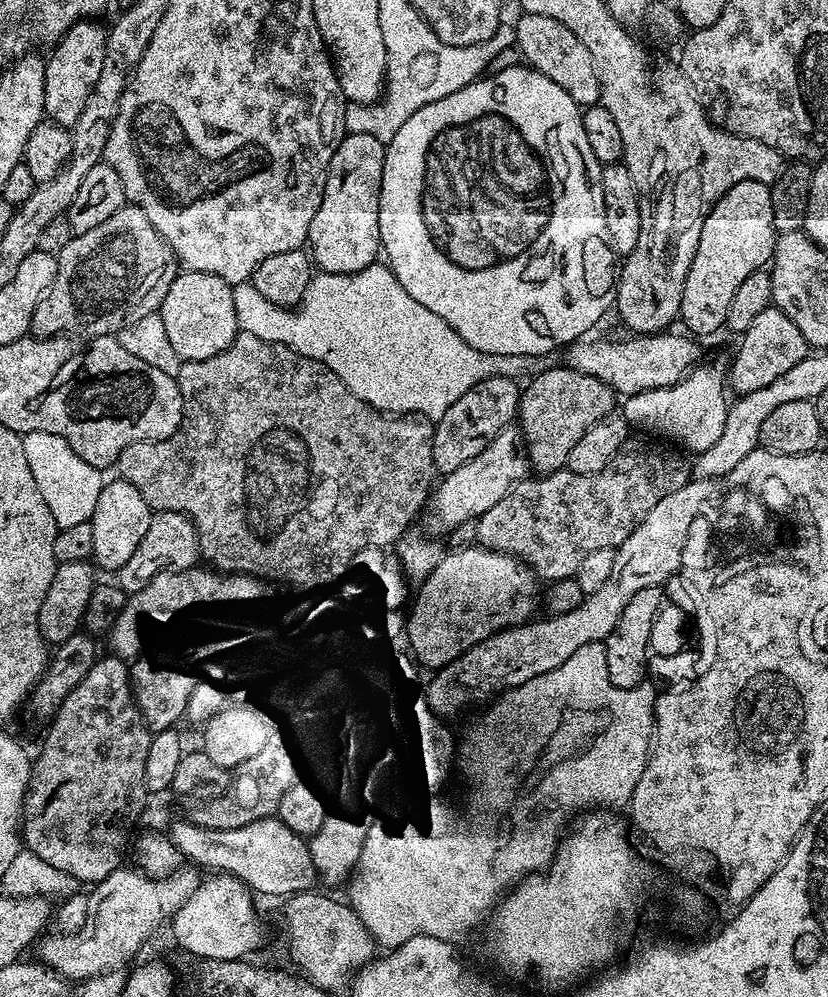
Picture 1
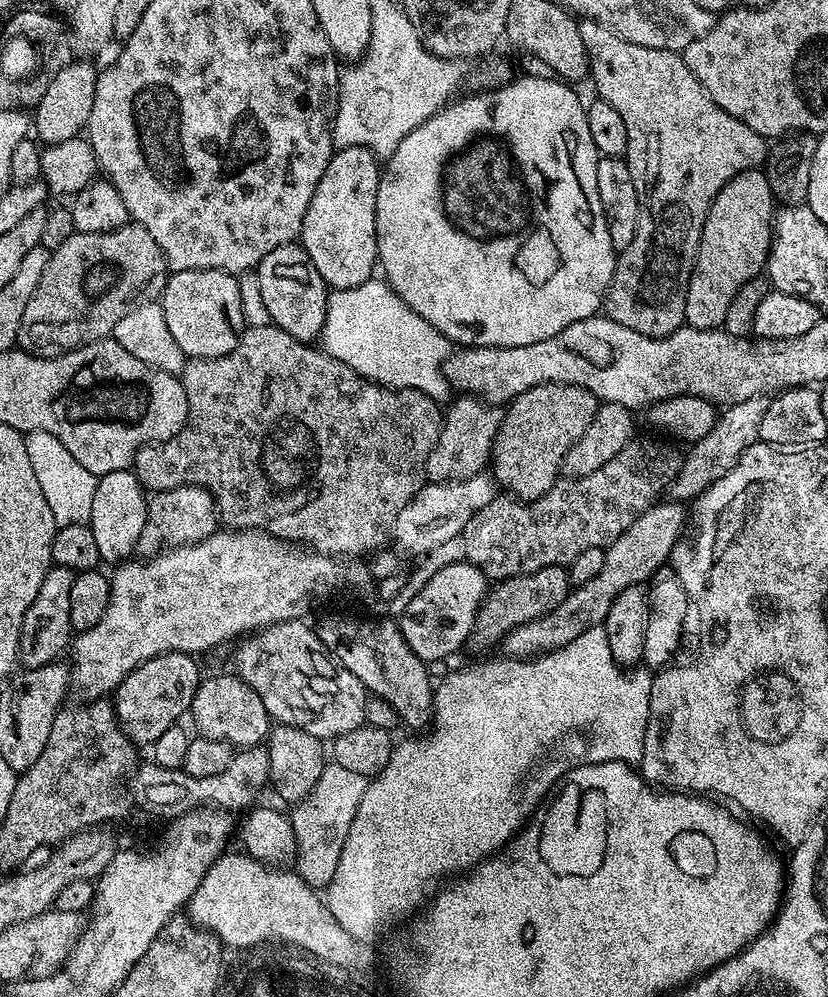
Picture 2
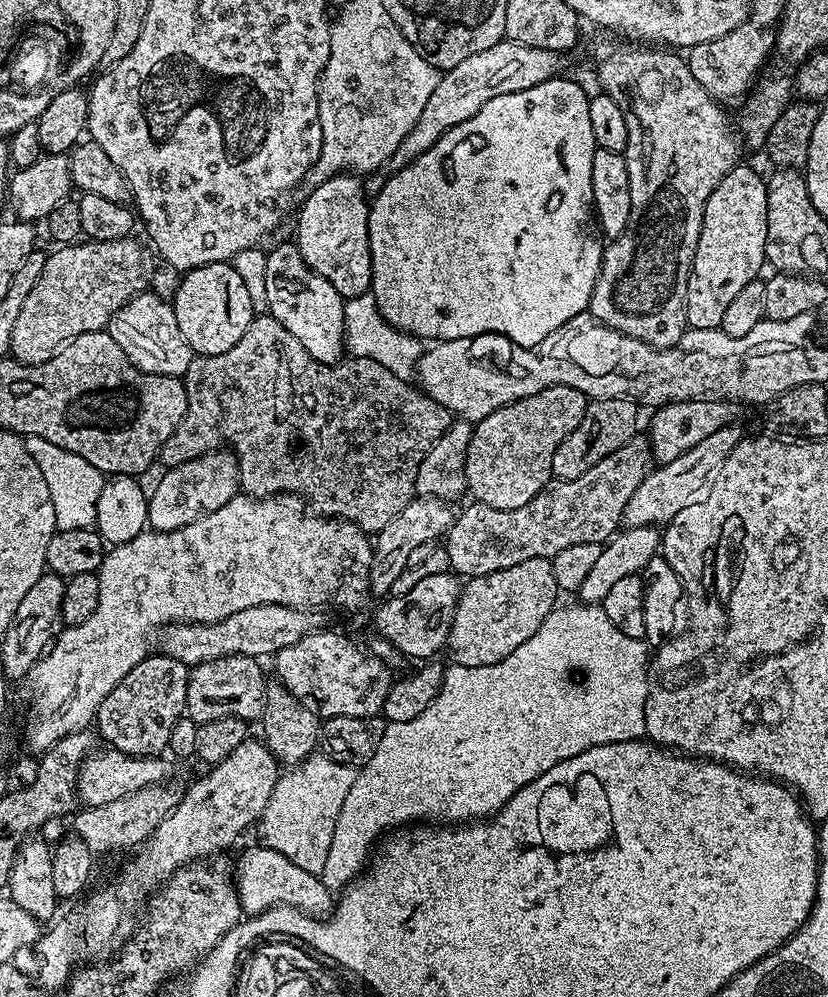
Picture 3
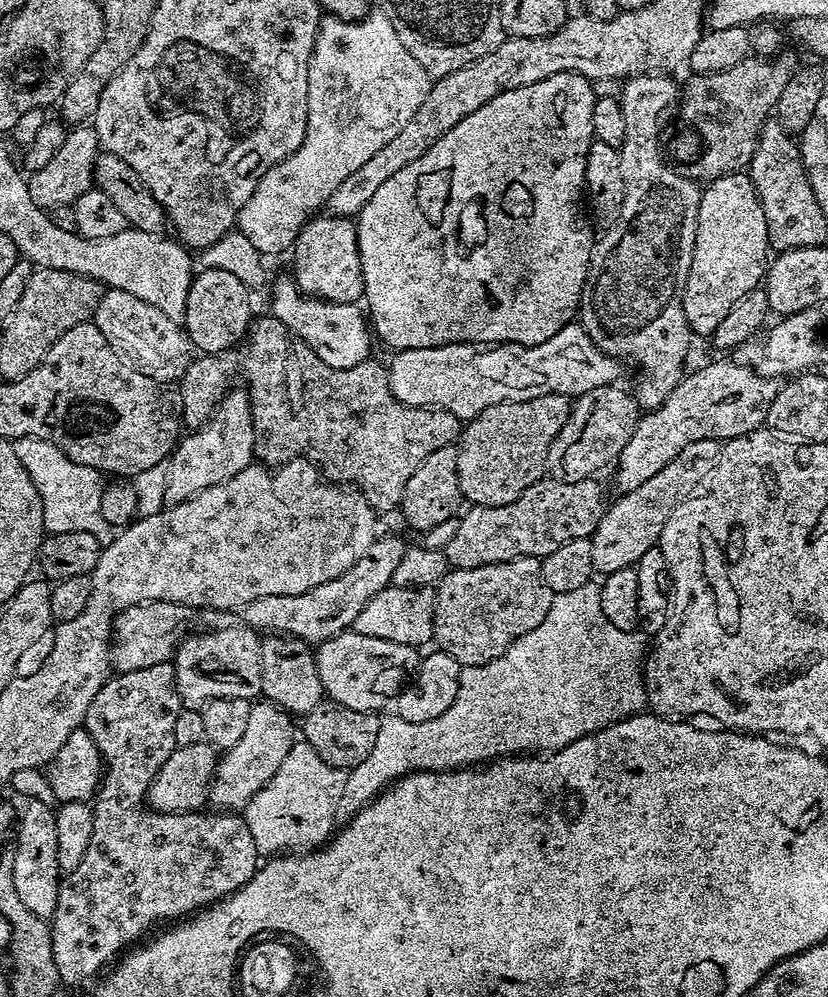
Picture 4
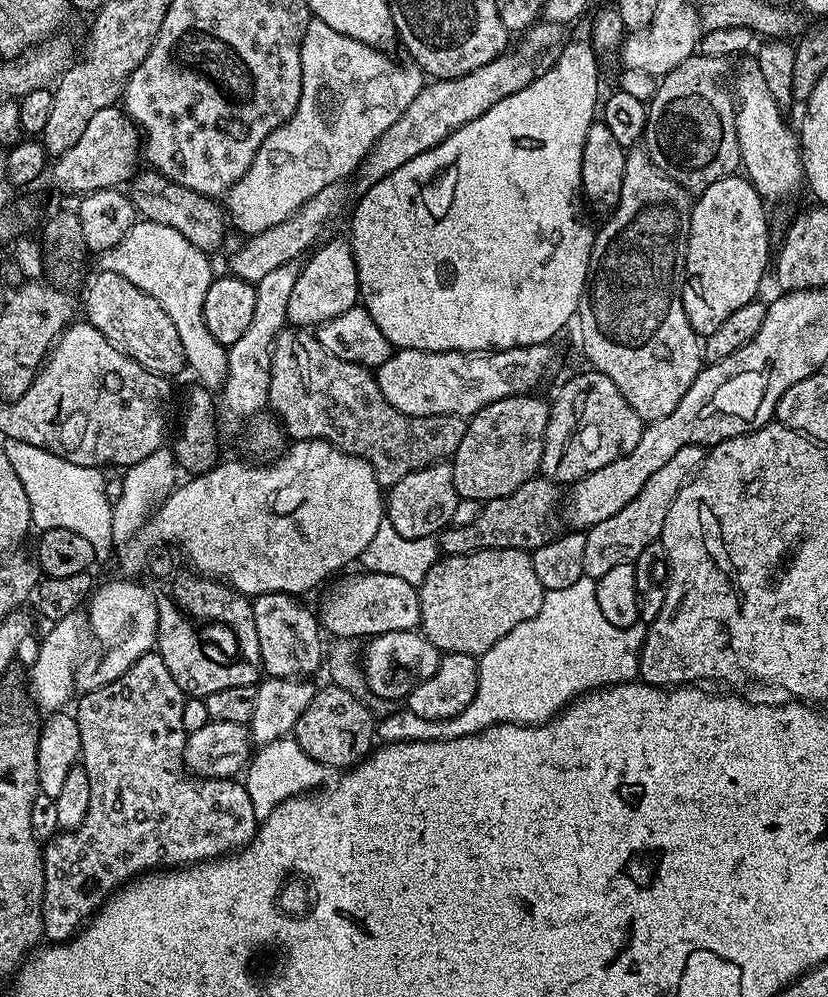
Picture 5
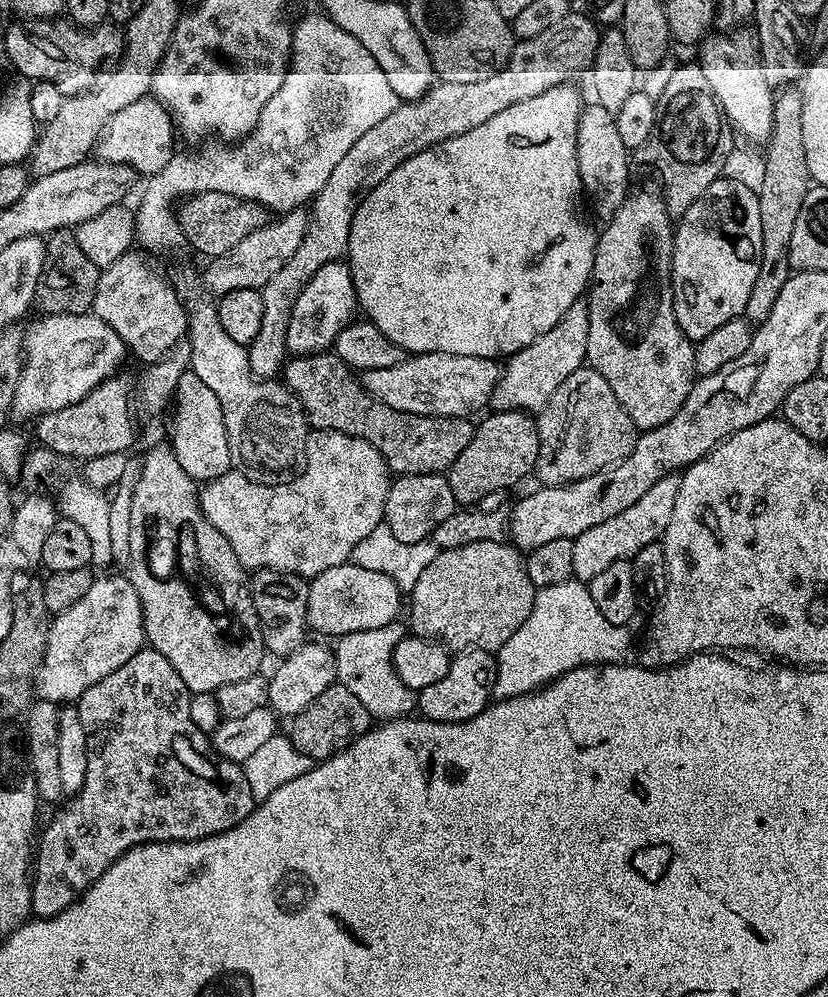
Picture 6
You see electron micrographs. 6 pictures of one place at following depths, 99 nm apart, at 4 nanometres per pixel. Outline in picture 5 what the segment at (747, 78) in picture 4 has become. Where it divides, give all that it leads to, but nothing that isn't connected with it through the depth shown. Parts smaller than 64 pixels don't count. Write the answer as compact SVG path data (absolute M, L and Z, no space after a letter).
M693 54L659 81L660 84L647 101L648 125L642 141L643 151L652 160L652 165L690 194L699 194L711 184L733 175L741 167L740 147L736 133L736 101L731 87L724 85L724 67L721 61Z

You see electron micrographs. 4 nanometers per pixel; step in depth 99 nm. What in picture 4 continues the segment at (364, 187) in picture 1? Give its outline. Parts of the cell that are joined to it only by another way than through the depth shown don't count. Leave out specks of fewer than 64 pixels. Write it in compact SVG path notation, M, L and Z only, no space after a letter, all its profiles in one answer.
M316 214L300 229L290 249L291 275L305 296L339 304L354 304L363 297L364 279L358 254L356 225L347 216Z

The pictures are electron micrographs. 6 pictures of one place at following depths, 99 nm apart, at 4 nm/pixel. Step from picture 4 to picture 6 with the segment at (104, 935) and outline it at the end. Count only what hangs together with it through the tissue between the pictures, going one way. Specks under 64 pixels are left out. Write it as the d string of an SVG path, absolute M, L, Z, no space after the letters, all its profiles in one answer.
M147 646L140 649L130 662L123 666L118 666L114 674L106 674L102 682L94 682L80 696L78 707L82 726L86 729L86 782L82 782L82 790L67 801L68 805L49 822L43 825L42 831L38 836L38 847L34 852L34 875L32 876L32 916L36 918L47 918L57 916L62 910L66 910L75 900L80 899L80 894L85 892L122 854L129 852L131 848L137 848L140 844L151 844L153 840L201 840L214 834L222 834L238 822L242 822L248 817L254 807L250 782L246 782L244 769L241 765L234 763L233 760L227 760L219 756L212 748L212 741L209 733L198 730L190 719L190 702L193 693L189 692L186 682L178 678L178 670L158 654L158 650Z

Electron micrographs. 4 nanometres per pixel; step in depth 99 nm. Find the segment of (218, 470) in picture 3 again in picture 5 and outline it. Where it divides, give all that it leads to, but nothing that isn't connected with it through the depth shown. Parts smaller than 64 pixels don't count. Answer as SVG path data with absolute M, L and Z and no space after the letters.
M293 262L278 266L271 274L266 274L256 283L254 294L254 318L246 326L246 334L238 342L227 345L228 376L218 396L218 428L221 433L232 436L243 429L246 422L261 415L269 407L270 370L272 369L272 351L278 334L288 324L286 306L290 306L290 294L294 291L294 282L298 282L301 265Z

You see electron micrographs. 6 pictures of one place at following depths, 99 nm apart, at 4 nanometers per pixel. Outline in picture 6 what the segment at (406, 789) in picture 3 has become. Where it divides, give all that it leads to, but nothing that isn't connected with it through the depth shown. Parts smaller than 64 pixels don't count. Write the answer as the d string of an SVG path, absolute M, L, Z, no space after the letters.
M573 578L558 582L558 586L538 588L530 618L495 653L496 681L492 695L509 700L512 696L535 692L571 668L623 661L632 644L632 630L627 624L606 622L602 610L590 598L587 583Z

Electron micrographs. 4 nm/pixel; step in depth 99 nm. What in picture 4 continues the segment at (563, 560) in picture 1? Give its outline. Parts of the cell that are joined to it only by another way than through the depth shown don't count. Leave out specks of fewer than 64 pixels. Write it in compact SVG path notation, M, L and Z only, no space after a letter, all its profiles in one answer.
M545 478L534 482L514 502L506 506L472 506L464 517L459 517L460 525L452 532L452 537L442 545L444 559L452 568L473 568L474 566L490 566L498 562L510 562L514 558L534 556L543 558L554 554L558 546L566 546L566 542L586 540L591 537L593 530L604 516L606 499L604 488L599 479L589 478L571 484L565 480Z

